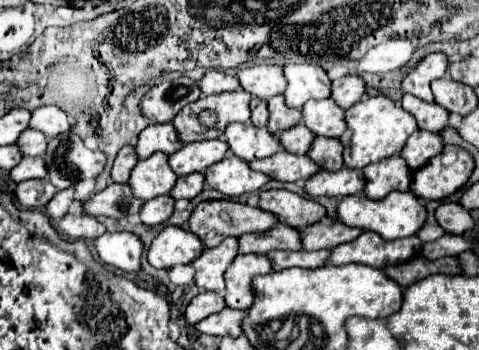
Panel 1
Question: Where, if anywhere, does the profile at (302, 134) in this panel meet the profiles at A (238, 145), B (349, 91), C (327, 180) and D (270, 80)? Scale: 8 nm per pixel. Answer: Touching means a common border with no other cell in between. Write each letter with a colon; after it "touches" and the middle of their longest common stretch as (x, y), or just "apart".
A: touches (279, 140)
B: apart
C: apart
D: apart

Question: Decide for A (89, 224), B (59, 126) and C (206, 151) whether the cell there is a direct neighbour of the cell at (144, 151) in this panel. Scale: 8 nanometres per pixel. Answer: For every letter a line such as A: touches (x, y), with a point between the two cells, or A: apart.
A: apart
B: apart
C: touches (177, 150)

